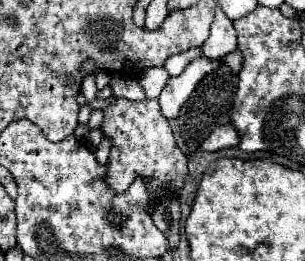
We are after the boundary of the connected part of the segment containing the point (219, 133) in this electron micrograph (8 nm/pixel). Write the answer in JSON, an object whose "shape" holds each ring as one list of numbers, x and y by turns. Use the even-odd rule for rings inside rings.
{"shape":[[228,123,228,125,220,125,220,127,216,127,216,129,210,133,210,137,202,143,202,149,212,153,212,151,218,151,218,149,236,147,238,141,240,141,238,131,234,129,234,125]]}

